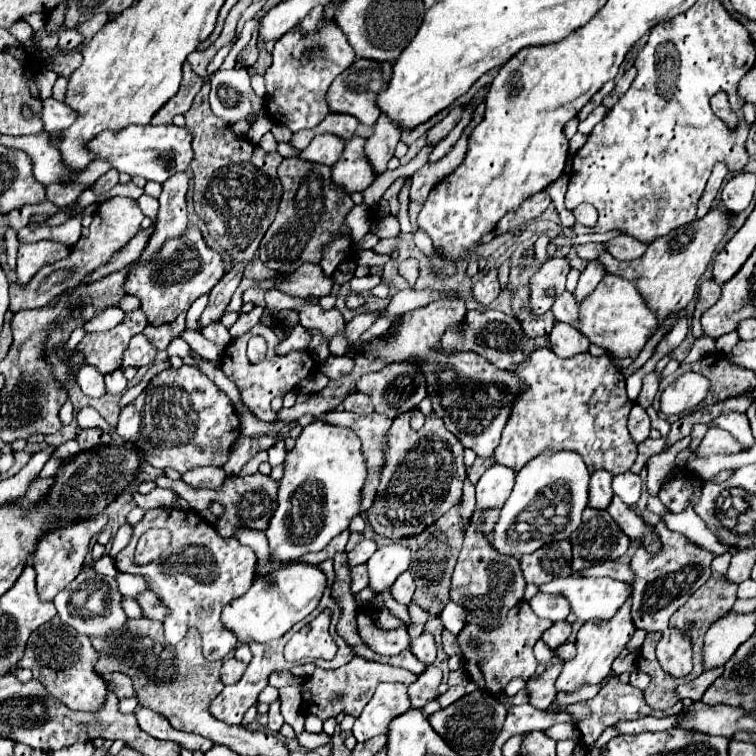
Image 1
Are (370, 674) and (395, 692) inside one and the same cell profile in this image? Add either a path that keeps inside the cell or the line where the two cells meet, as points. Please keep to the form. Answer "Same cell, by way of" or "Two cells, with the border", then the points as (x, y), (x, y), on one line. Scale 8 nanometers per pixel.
Two cells, with the border (357, 718), (363, 712), (365, 705), (369, 703), (371, 697), (373, 697), (375, 689), (377, 688), (378, 684), (384, 682), (399, 682), (408, 686)

